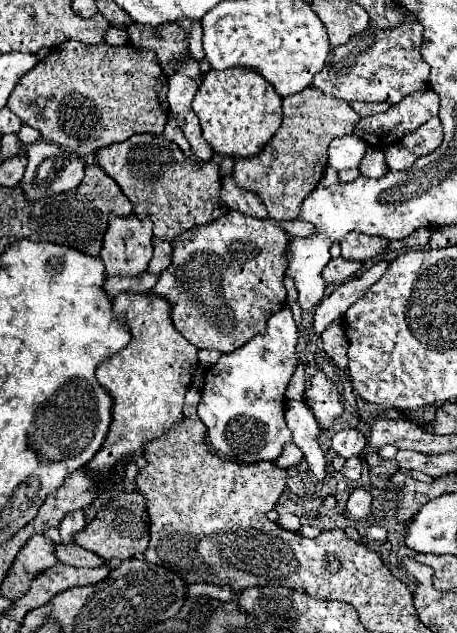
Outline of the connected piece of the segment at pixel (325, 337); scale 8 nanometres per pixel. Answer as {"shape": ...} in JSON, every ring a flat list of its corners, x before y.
{"shape":[[338,320,338,322,330,324,330,328,320,334,320,338,322,338,324,352,330,356,330,360,332,360,340,370,344,370,344,368,348,366,348,354,346,354,348,340,346,340,346,336,344,336,342,322]]}

